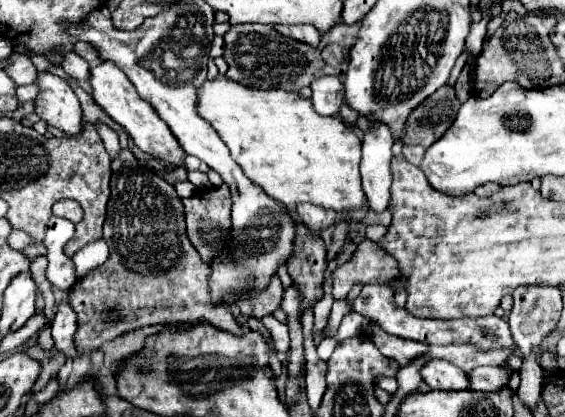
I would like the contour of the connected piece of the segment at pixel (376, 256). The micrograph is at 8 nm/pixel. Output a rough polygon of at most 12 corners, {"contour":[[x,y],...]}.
{"contour":[[362,240],[350,262],[332,272],[334,300],[354,284],[392,284],[398,264]]}

